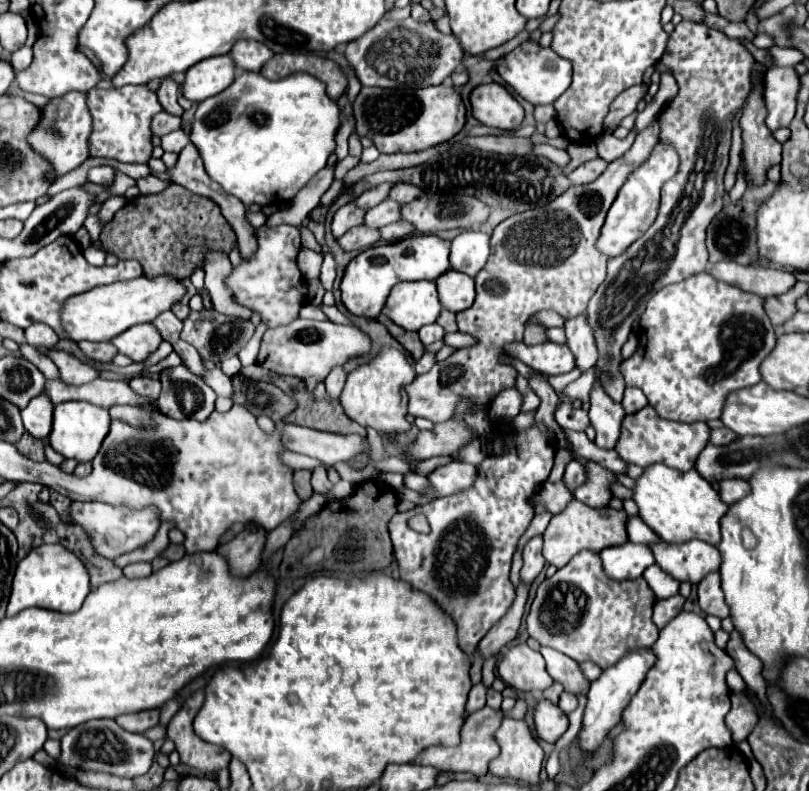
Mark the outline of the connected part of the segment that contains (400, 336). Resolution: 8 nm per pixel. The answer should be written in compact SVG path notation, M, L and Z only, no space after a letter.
M388 317L382 319L382 323L388 327L388 331L392 333L392 337L396 337L406 351L410 351L410 355L414 357L414 361L418 361L424 353L424 345L422 341L418 339L418 333L412 333L412 331L406 331L406 329L400 329L394 321L388 321Z

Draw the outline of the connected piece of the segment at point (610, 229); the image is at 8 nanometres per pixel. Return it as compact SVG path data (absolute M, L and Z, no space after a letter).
M658 141L654 145L652 153L648 155L648 159L632 175L628 175L616 201L612 203L612 209L608 211L606 223L602 227L602 235L596 243L604 255L614 257L614 255L624 253L638 237L644 235L644 231L648 231L648 227L654 223L656 213L658 213L660 187L676 175L676 169L680 167L678 161L680 161L680 157L678 157L676 149L672 149L672 145L668 145L666 141Z

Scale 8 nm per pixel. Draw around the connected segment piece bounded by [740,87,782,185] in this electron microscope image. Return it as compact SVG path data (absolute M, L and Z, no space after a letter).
M762 87L750 93L748 103L744 107L744 115L740 119L742 125L742 157L744 157L744 171L750 183L760 185L766 181L766 171L770 165L780 163L782 157L782 143L778 143L768 127L764 125L766 109L762 101Z

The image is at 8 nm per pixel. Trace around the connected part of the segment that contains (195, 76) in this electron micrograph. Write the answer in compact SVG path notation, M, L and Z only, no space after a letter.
M230 55L210 57L208 61L200 61L186 71L184 81L184 97L190 101L204 101L212 95L222 93L236 79L236 65Z

